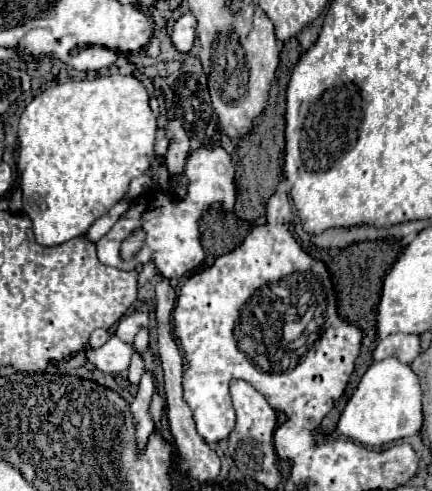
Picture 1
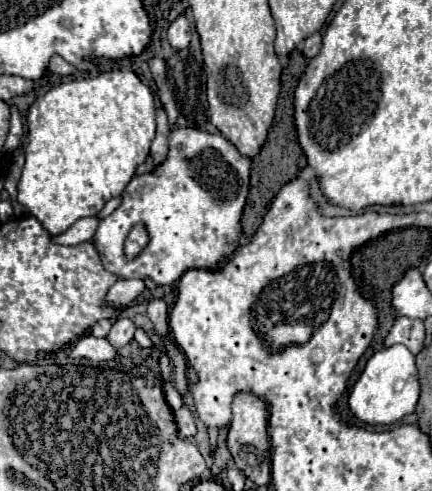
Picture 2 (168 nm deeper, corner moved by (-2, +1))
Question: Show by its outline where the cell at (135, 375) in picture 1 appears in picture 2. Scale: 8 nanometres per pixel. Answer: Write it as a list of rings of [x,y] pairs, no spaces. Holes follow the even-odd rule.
[[[119,318],[119,320],[113,324],[111,332],[107,334],[107,340],[109,340],[113,346],[123,348],[123,346],[127,346],[127,344],[133,340],[135,328],[137,328],[137,326],[135,326],[133,320],[129,320],[129,318]]]

